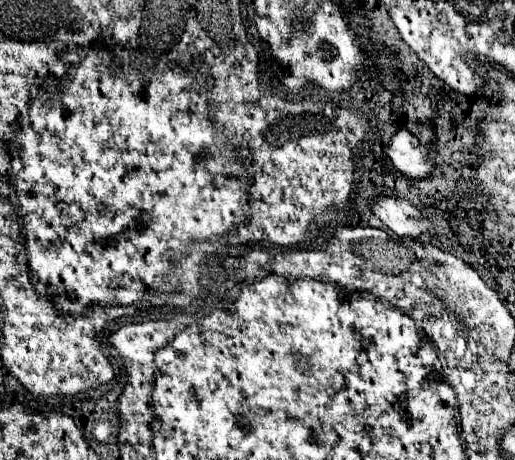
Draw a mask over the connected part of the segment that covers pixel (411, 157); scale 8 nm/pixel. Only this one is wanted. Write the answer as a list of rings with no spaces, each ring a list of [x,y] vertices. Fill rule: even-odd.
[[[406,128],[398,130],[384,154],[392,160],[392,164],[410,178],[426,178],[434,170],[434,154],[418,142]]]

